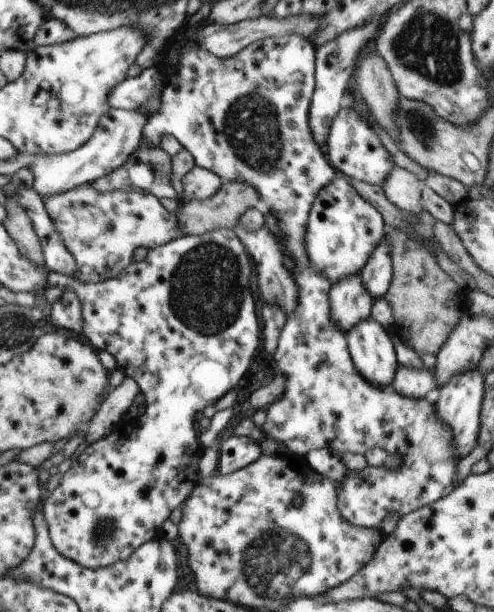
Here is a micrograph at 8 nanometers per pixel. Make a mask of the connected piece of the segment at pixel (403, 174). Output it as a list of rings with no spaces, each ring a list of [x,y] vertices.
[[[396,164],[381,185],[387,199],[395,207],[411,215],[419,215],[424,209],[421,204],[421,191],[424,187],[423,181],[419,180],[417,175]]]

